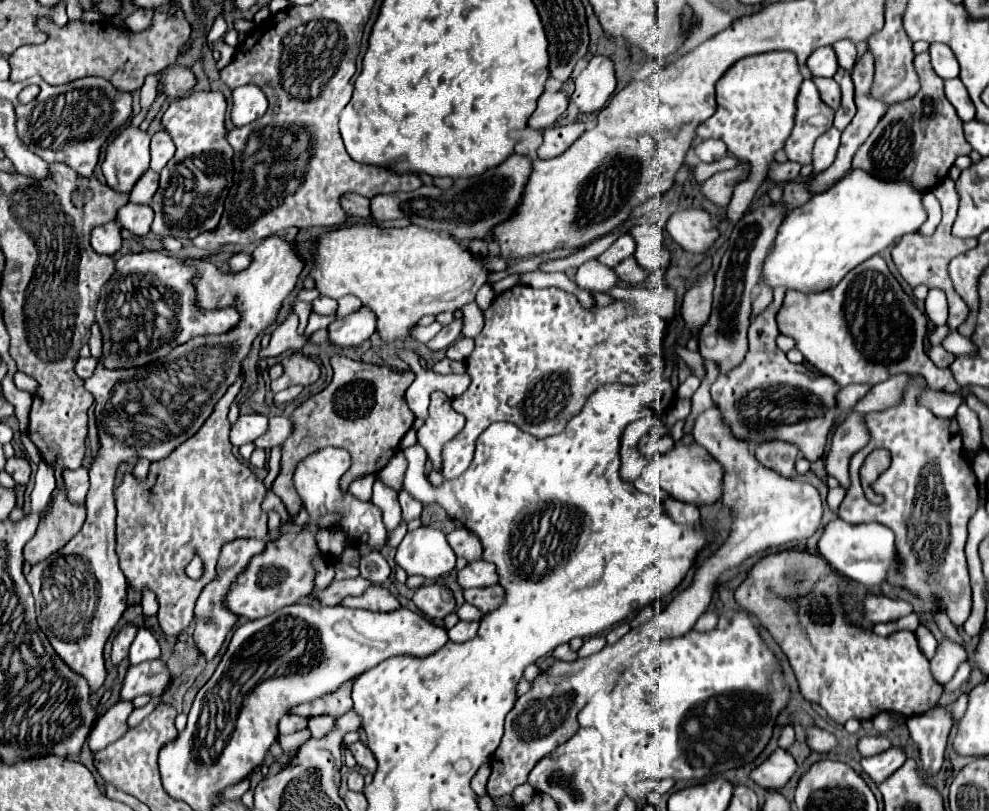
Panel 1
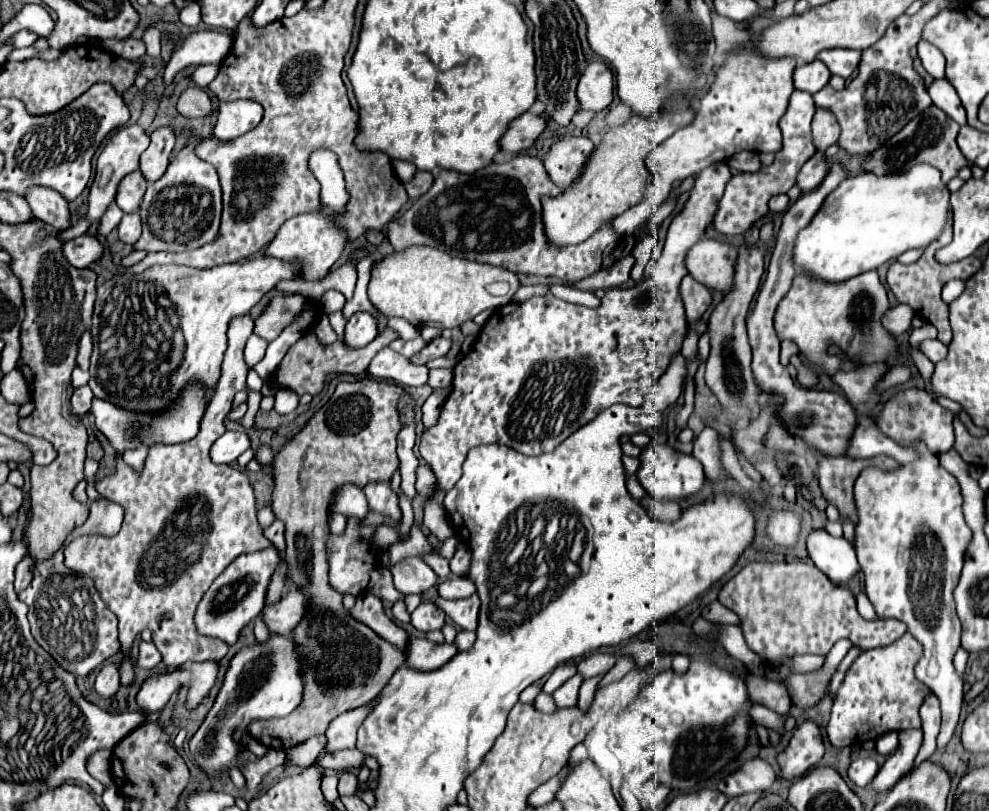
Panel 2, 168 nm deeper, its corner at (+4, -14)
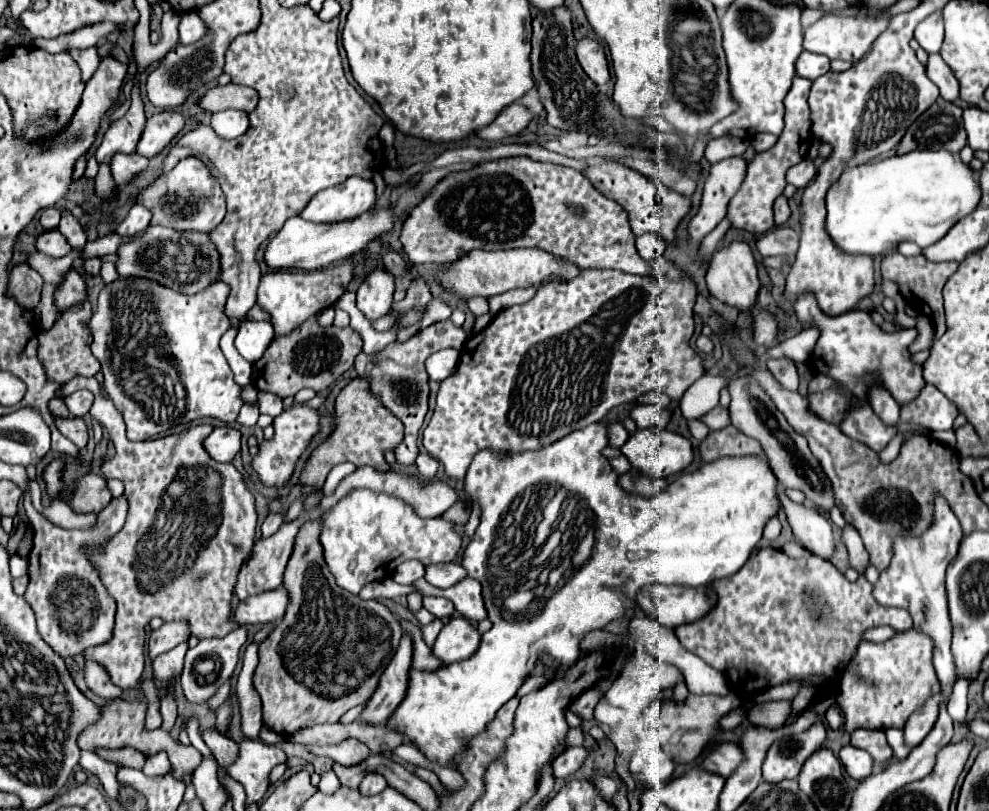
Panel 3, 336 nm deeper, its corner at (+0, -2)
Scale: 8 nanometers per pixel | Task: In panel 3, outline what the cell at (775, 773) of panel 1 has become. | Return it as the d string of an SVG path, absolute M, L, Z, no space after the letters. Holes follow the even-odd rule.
M722 742L722 744L714 746L710 750L710 754L702 760L702 768L728 778L742 760L744 760L744 756L742 756L742 750L738 744Z

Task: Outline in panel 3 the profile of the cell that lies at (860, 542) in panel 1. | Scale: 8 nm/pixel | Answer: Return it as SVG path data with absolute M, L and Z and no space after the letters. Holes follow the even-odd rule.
M779 490L778 496L796 542L800 542L812 554L828 560L836 550L832 524L816 508L808 508L804 504L794 504L792 500L788 500L784 491Z

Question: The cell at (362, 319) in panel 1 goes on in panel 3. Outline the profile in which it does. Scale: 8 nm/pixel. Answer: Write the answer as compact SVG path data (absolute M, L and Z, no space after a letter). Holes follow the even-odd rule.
M372 270L356 292L358 310L364 312L368 320L384 316L392 306L394 276L386 270Z

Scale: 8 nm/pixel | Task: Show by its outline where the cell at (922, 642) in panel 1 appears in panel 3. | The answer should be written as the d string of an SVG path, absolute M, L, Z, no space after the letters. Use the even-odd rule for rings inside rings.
M936 498L936 512L934 512L934 526L924 536L898 536L894 540L894 558L890 566L880 572L880 582L874 586L874 598L882 606L896 606L904 608L914 618L914 630L926 634L934 642L934 668L938 680L944 688L950 688L954 682L954 662L950 652L952 640L952 624L948 616L948 600L946 600L946 568L950 558L956 556L958 546L962 540L962 528L950 506L944 498Z

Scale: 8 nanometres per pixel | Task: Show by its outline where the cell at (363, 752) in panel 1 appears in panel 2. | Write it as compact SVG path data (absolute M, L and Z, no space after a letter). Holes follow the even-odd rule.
M340 750L340 752L334 752L334 754L326 754L324 758L320 758L320 766L326 768L326 770L336 770L336 772L342 772L342 770L358 770L362 766L362 754L360 750Z

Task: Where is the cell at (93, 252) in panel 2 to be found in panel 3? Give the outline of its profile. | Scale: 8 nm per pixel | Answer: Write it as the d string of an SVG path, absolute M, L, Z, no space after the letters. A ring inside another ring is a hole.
M50 230L50 232L44 232L36 238L34 242L36 250L46 254L46 256L52 256L52 258L62 258L66 256L68 252L72 252L72 248L68 246L66 238L62 238L62 234L58 230Z

